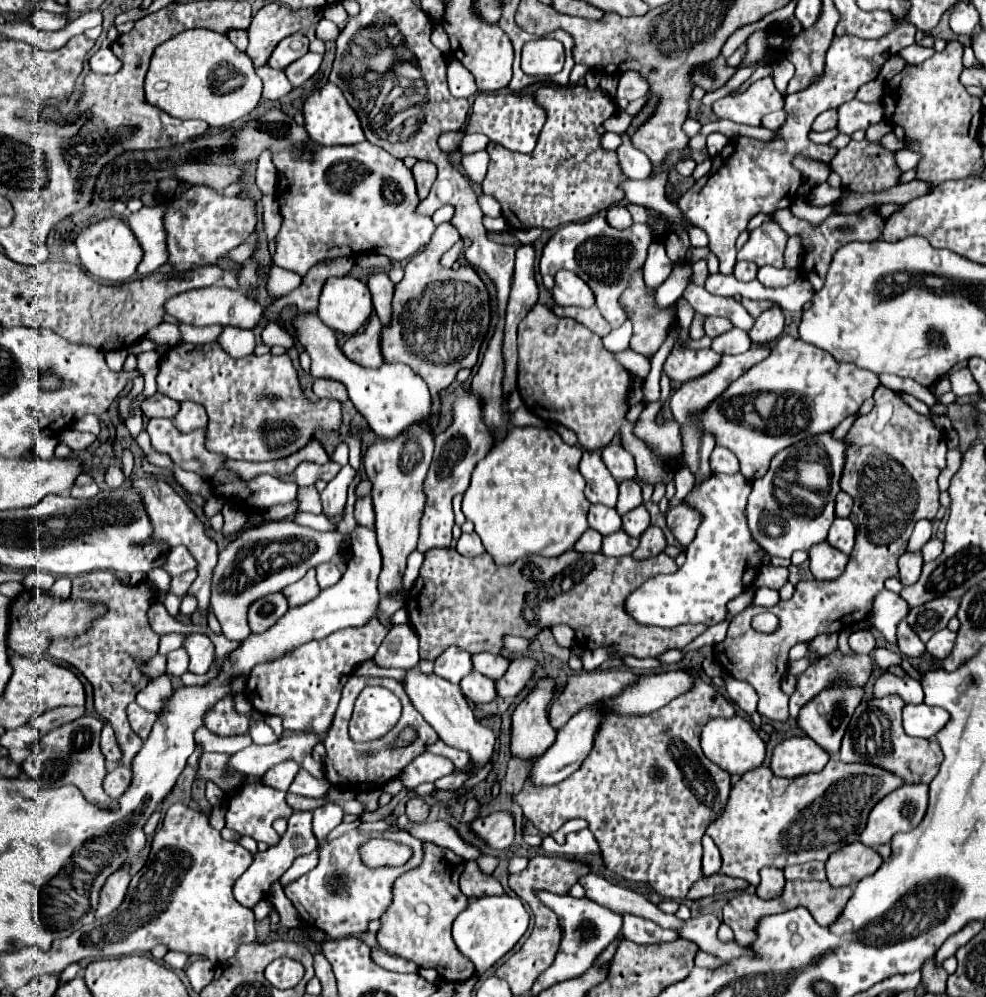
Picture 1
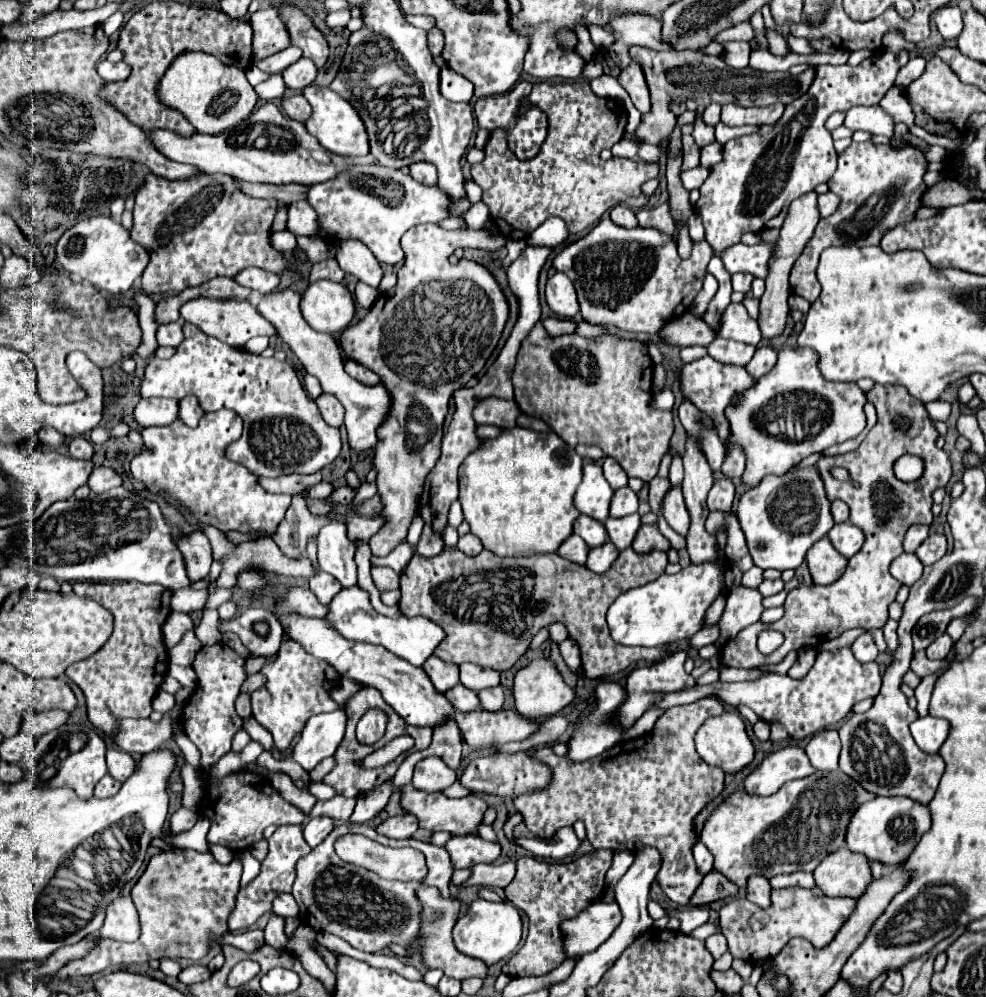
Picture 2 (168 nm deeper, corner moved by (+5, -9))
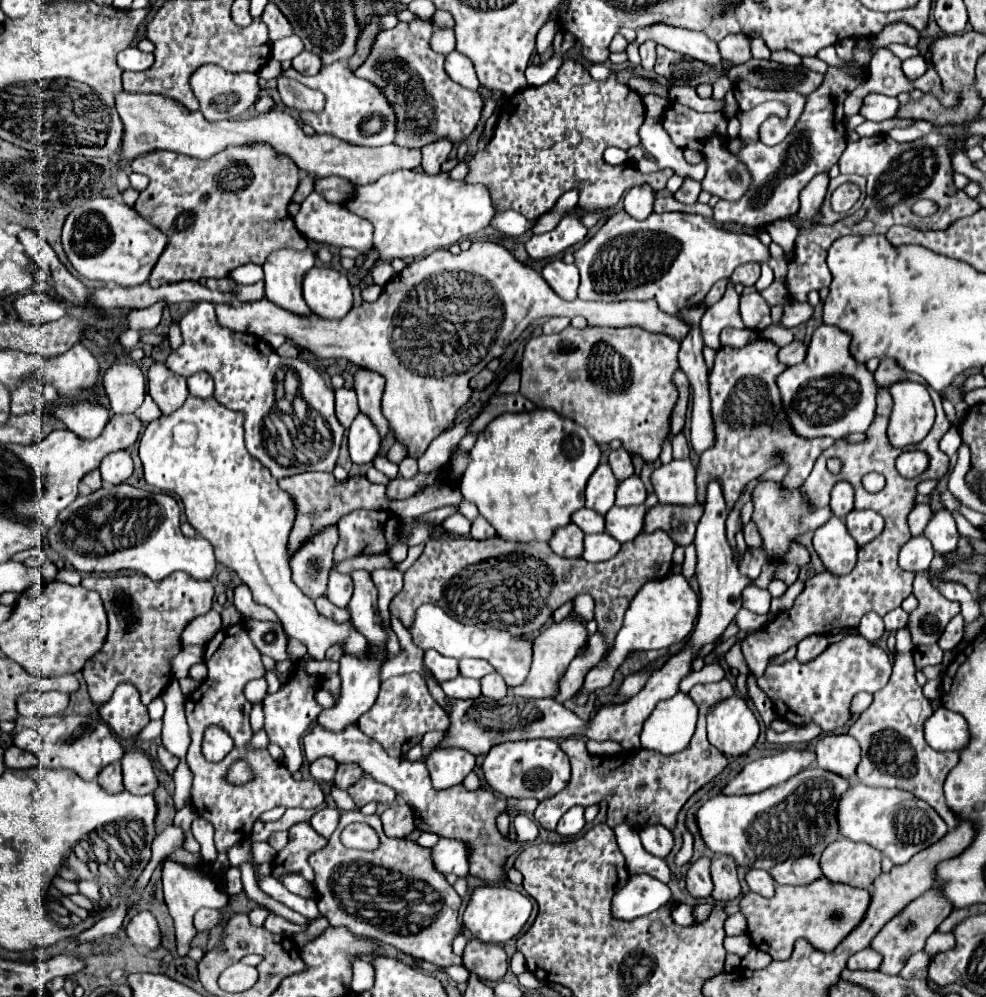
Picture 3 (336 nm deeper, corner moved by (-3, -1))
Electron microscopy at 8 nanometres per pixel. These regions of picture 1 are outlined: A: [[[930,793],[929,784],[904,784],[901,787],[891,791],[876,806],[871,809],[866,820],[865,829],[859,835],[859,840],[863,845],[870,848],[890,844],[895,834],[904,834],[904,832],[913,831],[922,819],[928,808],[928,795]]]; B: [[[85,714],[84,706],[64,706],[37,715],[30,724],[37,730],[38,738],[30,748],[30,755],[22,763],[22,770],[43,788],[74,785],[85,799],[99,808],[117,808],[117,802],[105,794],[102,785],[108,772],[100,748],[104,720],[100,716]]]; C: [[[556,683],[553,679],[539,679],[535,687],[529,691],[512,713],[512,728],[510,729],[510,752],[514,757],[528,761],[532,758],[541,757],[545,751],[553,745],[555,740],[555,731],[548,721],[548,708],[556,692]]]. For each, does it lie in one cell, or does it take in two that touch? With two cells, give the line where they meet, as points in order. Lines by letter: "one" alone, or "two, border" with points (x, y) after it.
A: one
B: two, border (84, 715), (65, 722), (38, 736)
C: one

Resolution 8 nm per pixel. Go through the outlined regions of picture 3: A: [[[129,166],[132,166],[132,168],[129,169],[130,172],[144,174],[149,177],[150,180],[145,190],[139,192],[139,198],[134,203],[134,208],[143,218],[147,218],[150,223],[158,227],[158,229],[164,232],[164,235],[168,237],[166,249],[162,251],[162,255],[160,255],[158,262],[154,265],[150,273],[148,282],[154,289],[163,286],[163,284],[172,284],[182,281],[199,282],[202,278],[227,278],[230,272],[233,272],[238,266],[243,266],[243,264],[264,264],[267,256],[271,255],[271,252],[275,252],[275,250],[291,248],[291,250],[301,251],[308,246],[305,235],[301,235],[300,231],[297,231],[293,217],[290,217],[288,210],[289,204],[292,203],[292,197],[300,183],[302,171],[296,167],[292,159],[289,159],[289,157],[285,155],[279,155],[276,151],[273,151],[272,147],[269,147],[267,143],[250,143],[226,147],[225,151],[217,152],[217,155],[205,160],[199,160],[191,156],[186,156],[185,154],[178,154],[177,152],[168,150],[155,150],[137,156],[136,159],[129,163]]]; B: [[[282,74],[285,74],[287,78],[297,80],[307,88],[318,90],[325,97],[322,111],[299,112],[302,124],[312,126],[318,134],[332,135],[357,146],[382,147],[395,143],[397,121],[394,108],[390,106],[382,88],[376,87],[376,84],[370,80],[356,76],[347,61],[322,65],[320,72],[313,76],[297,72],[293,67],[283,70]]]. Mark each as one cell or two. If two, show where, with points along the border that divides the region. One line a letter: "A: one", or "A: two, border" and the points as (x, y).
A: one
B: one

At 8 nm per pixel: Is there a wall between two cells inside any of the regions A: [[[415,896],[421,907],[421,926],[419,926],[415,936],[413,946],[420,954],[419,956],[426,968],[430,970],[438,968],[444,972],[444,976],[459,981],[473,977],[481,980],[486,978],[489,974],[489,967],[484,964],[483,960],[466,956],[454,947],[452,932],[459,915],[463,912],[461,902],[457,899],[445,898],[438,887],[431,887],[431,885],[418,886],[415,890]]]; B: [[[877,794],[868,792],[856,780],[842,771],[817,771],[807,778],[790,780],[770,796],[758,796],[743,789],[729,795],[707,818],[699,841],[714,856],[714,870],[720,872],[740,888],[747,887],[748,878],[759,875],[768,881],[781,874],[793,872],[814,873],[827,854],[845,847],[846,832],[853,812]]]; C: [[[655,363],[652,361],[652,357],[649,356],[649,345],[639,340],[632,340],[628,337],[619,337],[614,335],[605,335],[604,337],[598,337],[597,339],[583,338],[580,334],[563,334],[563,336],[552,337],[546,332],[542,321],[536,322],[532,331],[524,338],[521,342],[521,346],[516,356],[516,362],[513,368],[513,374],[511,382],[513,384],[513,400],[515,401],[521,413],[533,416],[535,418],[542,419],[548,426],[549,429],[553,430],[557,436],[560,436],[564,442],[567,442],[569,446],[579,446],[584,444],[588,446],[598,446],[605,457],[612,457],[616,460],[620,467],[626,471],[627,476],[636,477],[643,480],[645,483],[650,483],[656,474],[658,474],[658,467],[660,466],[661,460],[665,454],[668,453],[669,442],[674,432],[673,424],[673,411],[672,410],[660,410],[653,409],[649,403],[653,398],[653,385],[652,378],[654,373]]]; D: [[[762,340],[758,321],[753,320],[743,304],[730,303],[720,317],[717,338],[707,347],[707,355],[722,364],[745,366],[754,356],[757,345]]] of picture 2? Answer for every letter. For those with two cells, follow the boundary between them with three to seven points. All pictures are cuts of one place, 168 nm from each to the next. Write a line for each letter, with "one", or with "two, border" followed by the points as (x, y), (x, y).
A: one
B: one
C: one
D: two, border (717, 336), (720, 335), (725, 338), (742, 341), (755, 347)

